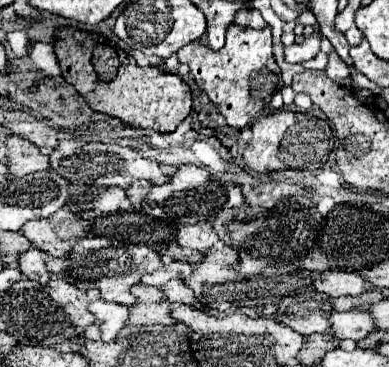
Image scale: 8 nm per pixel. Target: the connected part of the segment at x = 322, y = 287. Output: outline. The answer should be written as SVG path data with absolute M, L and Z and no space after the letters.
M328 270L328 272L314 274L312 284L314 284L314 290L316 292L324 292L330 298L338 298L338 296L358 296L364 290L370 288L370 284L364 282L360 278L360 274L356 274L356 272L344 272L344 270L342 272Z

